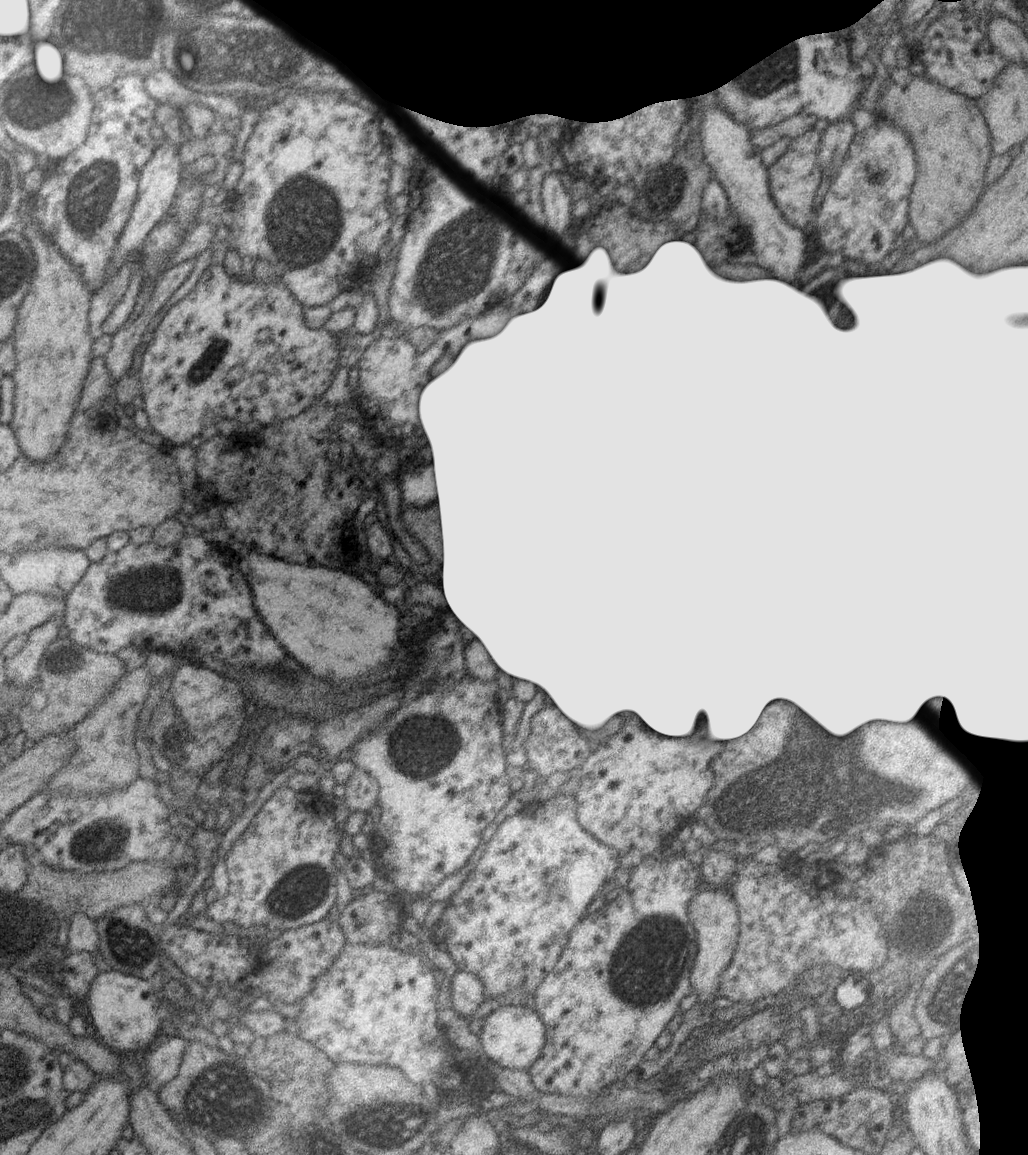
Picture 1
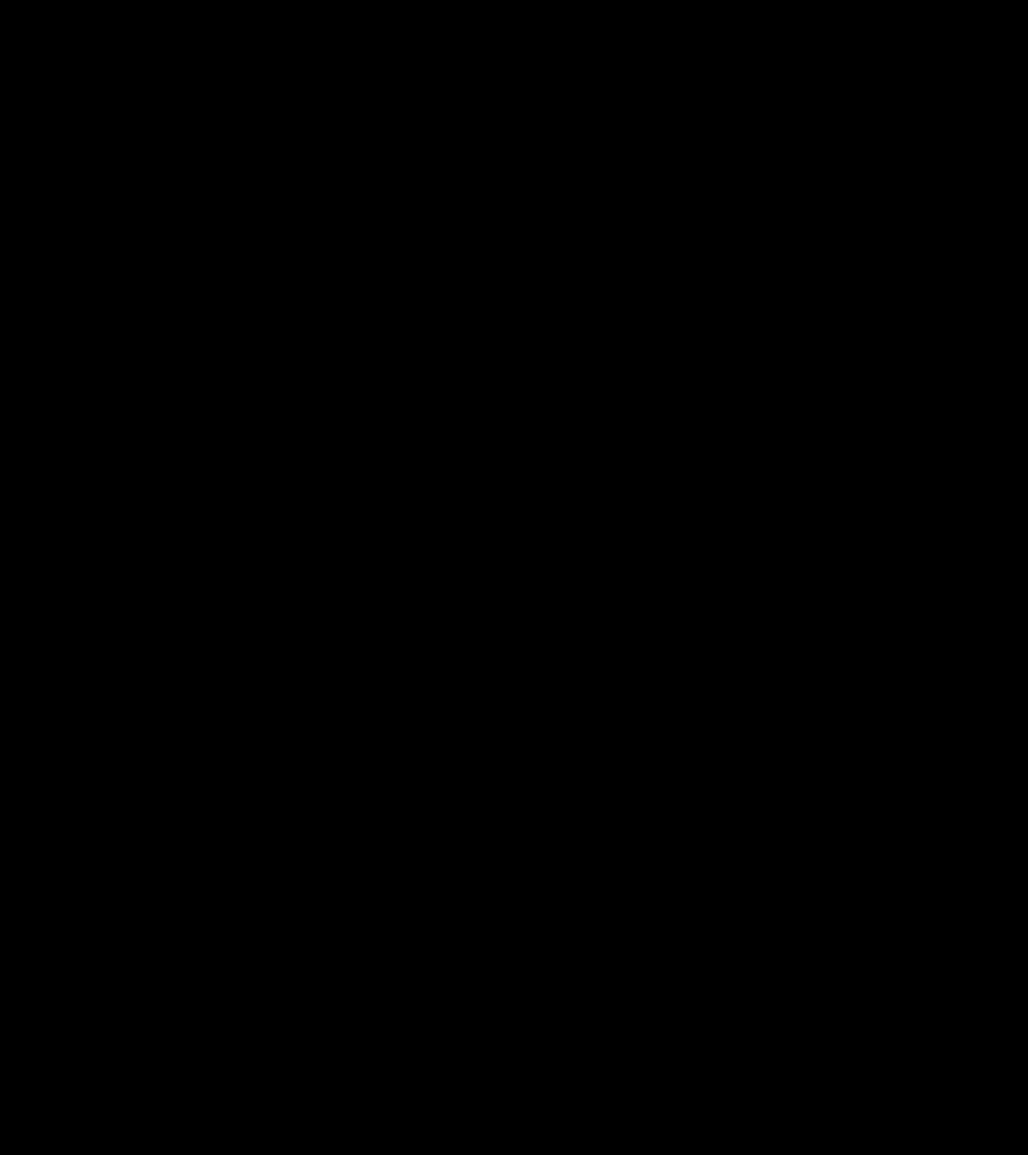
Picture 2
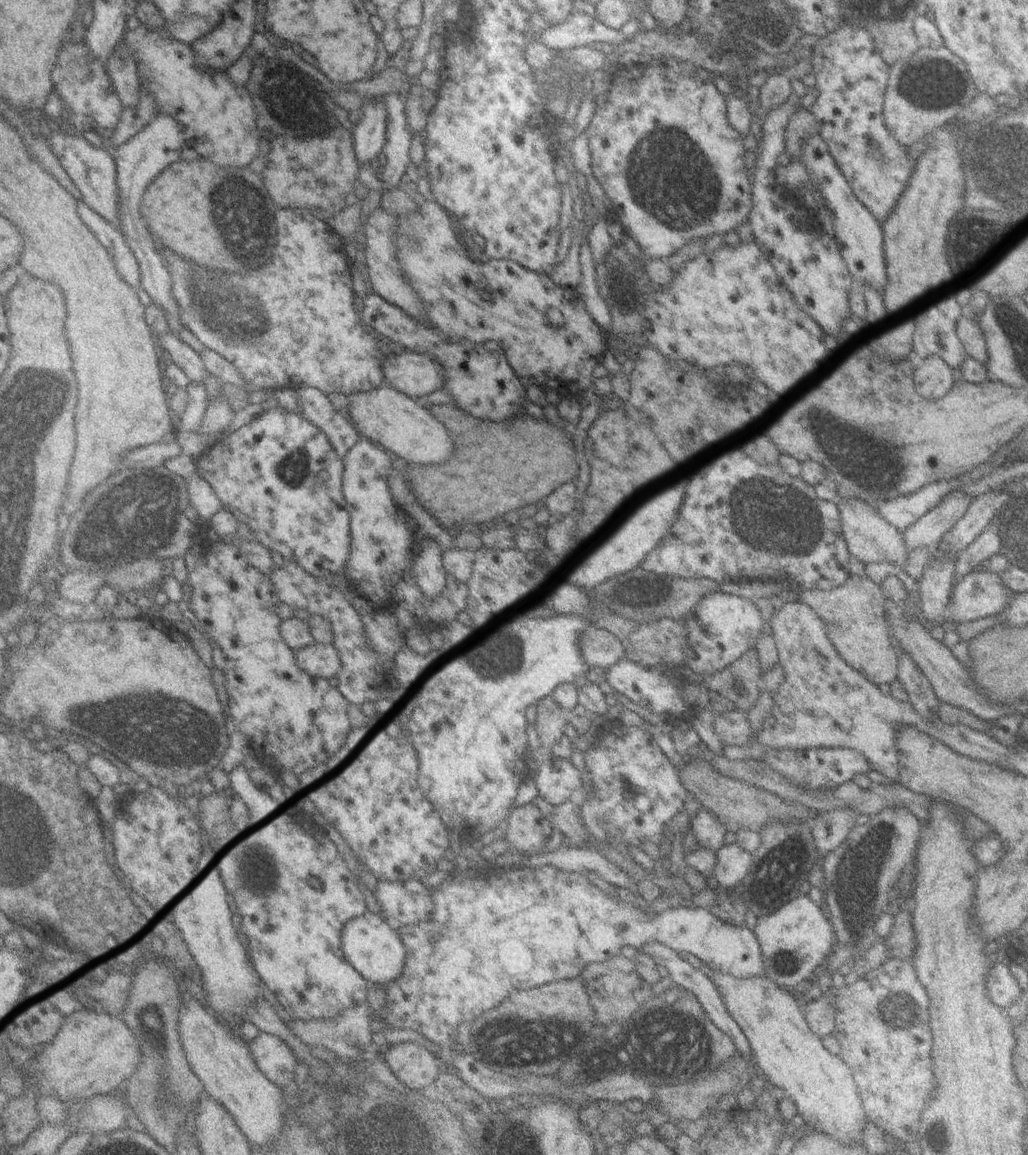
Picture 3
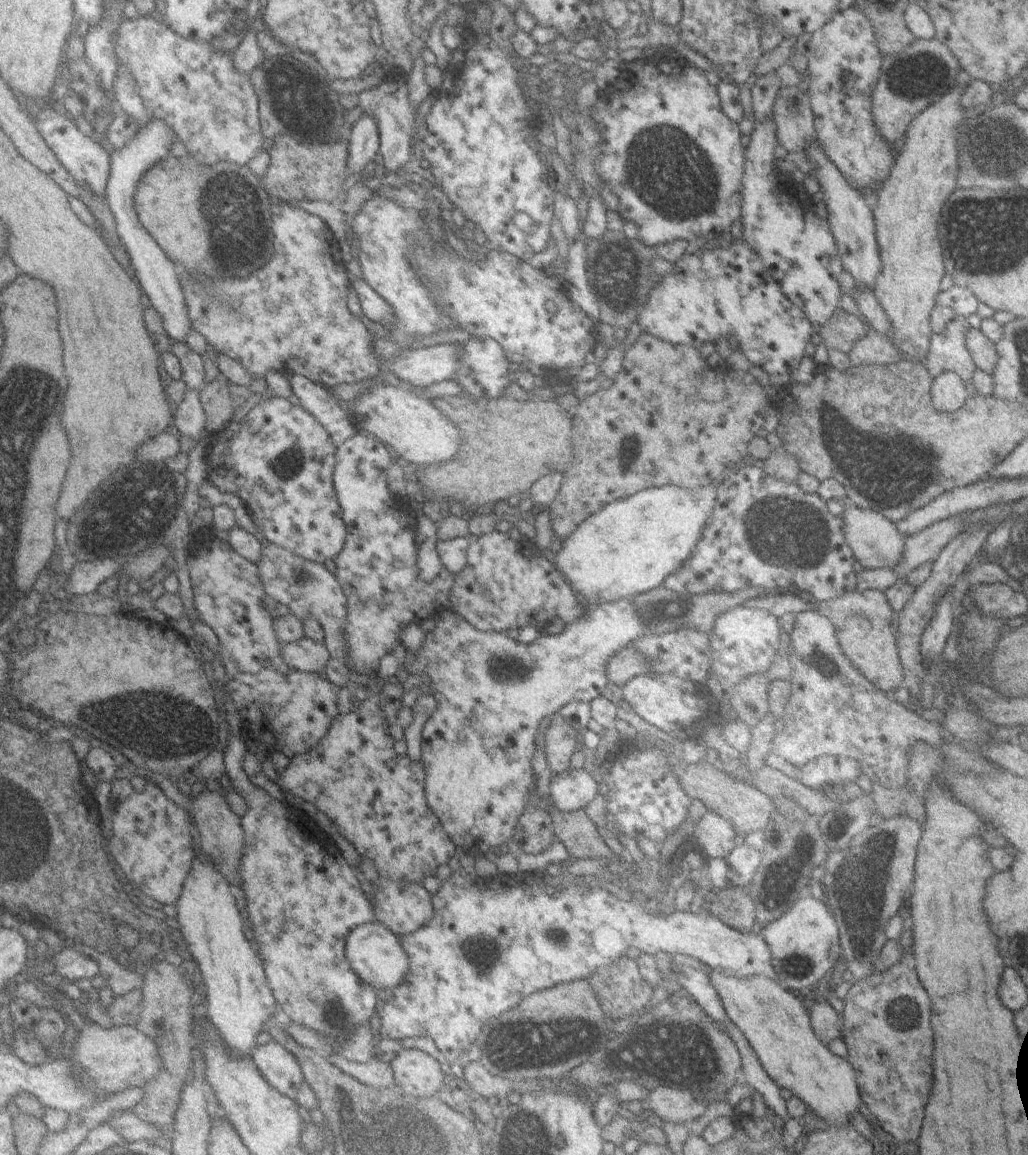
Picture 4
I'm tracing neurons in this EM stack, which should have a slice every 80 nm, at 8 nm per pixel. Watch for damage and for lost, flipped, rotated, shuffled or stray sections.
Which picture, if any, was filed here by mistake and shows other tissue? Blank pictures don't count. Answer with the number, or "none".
none

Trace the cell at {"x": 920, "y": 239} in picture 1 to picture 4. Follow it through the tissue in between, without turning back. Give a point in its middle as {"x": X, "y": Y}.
{"x": 25, "y": 14}

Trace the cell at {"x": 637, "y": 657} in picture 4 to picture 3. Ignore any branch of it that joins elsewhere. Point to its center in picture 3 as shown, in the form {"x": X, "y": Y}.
{"x": 600, "y": 650}

